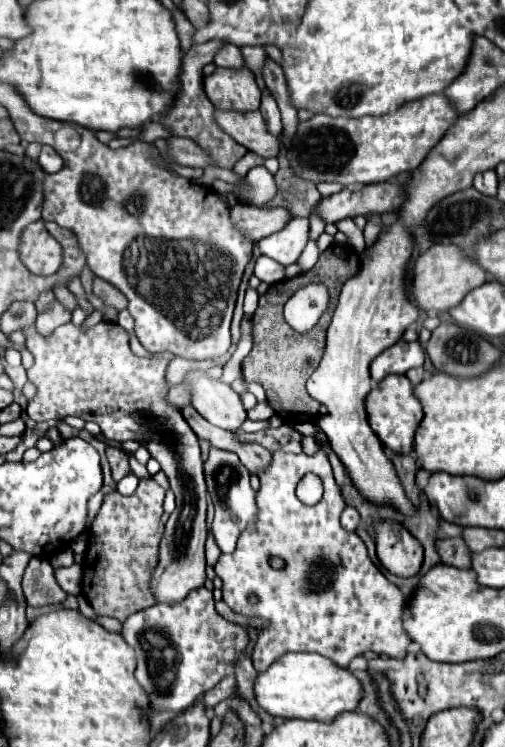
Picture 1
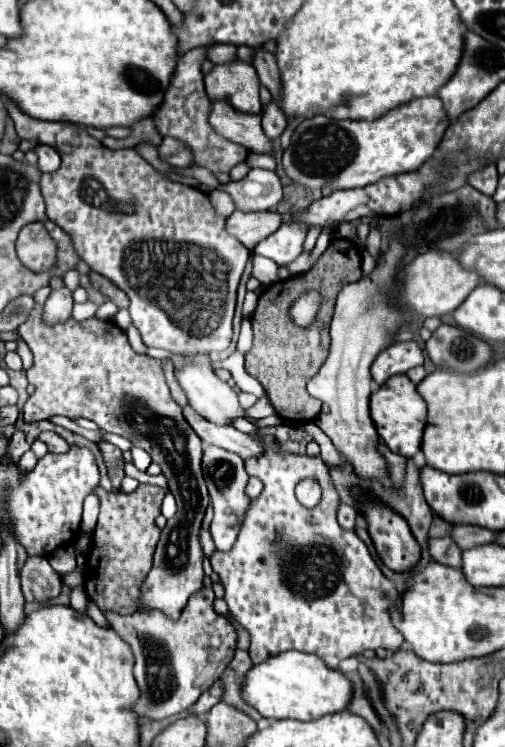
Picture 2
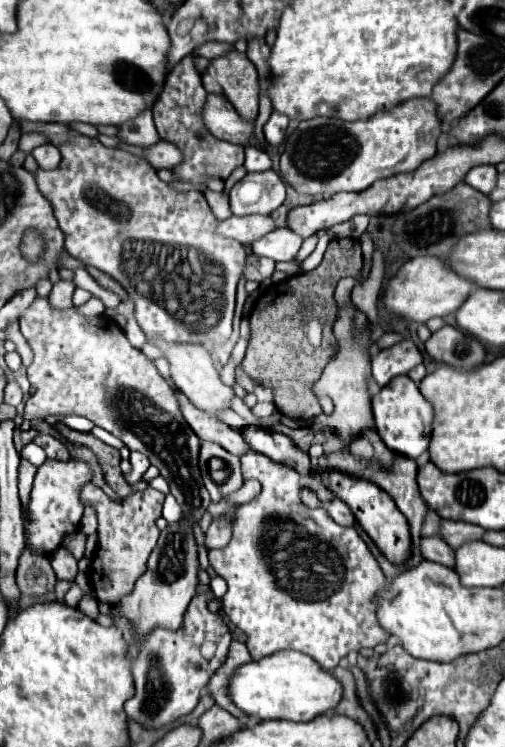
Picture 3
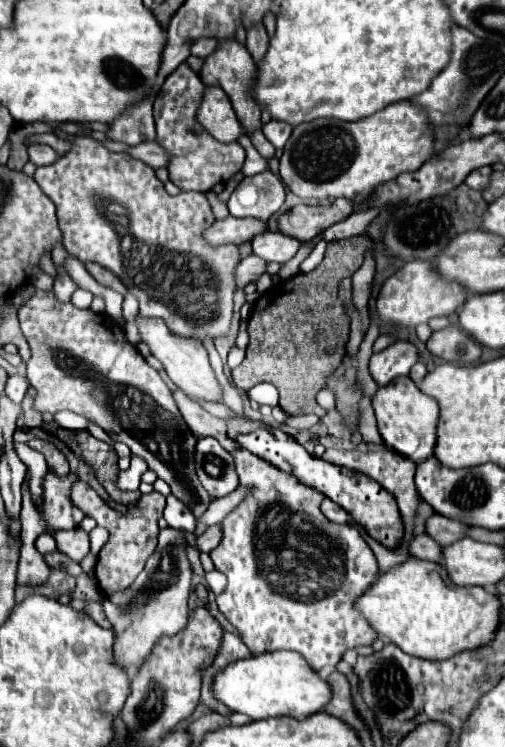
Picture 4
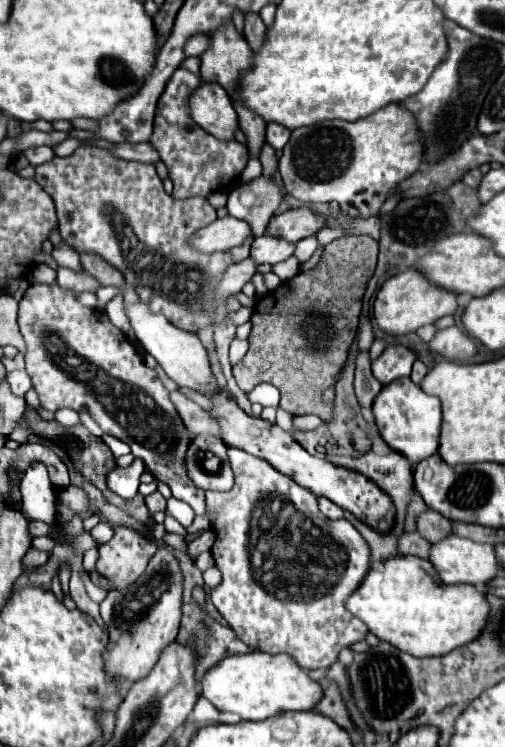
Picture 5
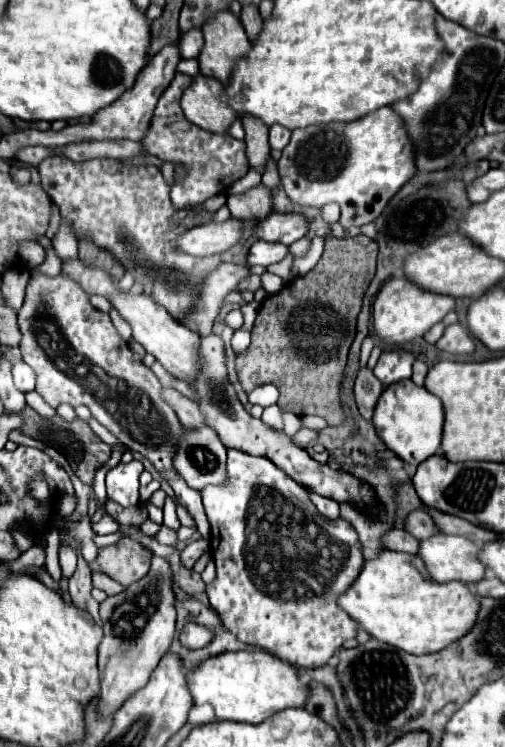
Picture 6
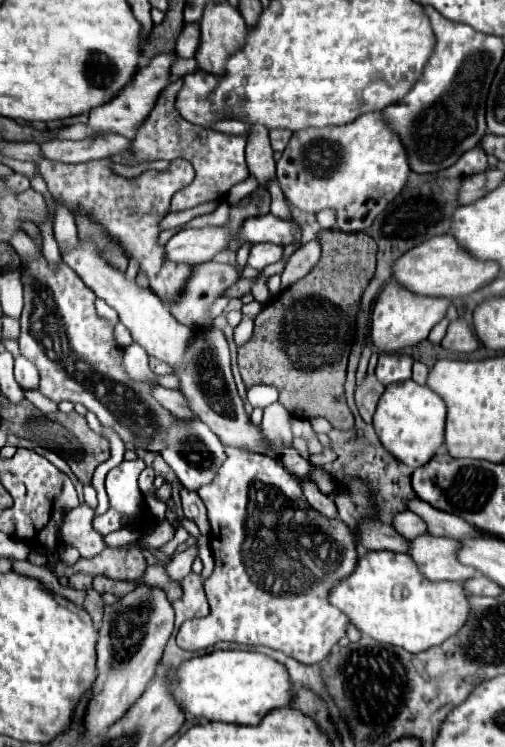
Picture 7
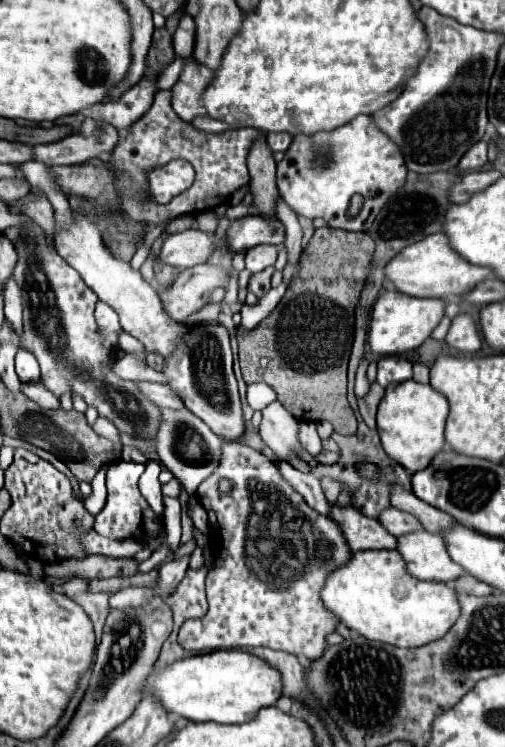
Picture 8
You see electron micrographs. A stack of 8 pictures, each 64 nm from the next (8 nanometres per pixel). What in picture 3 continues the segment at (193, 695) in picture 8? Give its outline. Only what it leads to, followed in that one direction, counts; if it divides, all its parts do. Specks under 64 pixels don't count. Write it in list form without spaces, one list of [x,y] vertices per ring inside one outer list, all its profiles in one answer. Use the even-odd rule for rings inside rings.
[[[282,650],[258,662],[244,664],[230,680],[230,696],[234,704],[258,720],[288,718],[294,722],[308,722],[334,710],[342,700],[342,694],[342,684],[330,672],[326,672],[312,656],[296,650]]]

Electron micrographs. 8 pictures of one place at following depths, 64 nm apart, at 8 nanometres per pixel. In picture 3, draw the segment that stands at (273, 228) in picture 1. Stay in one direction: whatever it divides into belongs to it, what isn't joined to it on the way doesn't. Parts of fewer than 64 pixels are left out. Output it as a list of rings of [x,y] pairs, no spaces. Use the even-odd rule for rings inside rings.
[[[252,214],[252,216],[230,216],[228,220],[220,222],[218,232],[226,238],[234,238],[242,242],[244,246],[252,246],[254,240],[260,240],[274,228],[276,228],[276,222],[272,216]]]

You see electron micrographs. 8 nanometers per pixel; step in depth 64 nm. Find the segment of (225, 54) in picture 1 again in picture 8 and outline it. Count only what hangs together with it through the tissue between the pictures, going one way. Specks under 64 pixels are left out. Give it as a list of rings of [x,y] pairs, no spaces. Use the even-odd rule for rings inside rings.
[[[182,16],[178,30],[174,34],[174,50],[178,58],[190,58],[194,52],[194,42],[196,42],[196,26],[190,16]]]

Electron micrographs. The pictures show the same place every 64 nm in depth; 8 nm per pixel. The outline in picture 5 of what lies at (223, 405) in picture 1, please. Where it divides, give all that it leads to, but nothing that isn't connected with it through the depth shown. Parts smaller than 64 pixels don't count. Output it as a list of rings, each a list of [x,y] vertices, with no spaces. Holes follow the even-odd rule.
[[[140,302],[134,304],[134,306],[128,306],[126,314],[130,318],[132,328],[136,330],[138,342],[144,346],[144,350],[148,354],[152,354],[156,358],[156,362],[164,368],[164,372],[178,386],[196,390],[196,392],[200,392],[204,396],[214,396],[216,394],[218,386],[216,386],[214,374],[210,370],[210,362],[208,362],[206,350],[204,350],[204,346],[202,346],[202,342],[200,342],[200,338],[196,334],[190,334],[190,332],[174,328],[172,324],[168,324],[168,320],[164,316],[148,312],[148,306],[140,304]]]

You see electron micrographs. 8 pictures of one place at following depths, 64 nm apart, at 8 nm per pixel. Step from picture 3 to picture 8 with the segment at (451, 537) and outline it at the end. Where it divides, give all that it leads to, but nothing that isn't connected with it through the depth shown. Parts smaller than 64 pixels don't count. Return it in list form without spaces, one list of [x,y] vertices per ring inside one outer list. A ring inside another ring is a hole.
[[[396,508],[384,510],[378,520],[380,520],[380,522],[384,524],[384,528],[386,528],[388,532],[392,532],[396,538],[398,538],[398,536],[406,536],[406,534],[416,532],[416,530],[422,530],[422,524],[420,524],[412,514],[402,512],[402,510],[396,510]]]

